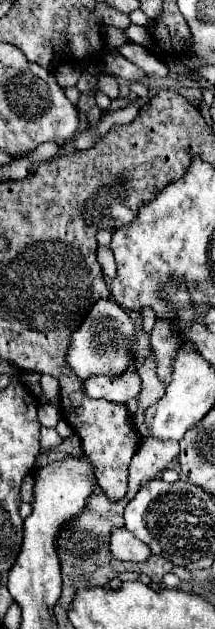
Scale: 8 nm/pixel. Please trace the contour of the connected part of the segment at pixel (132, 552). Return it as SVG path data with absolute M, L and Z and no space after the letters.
M115 527L115 531L111 531L109 545L111 553L119 561L145 561L151 555L149 547L135 539L125 527Z

